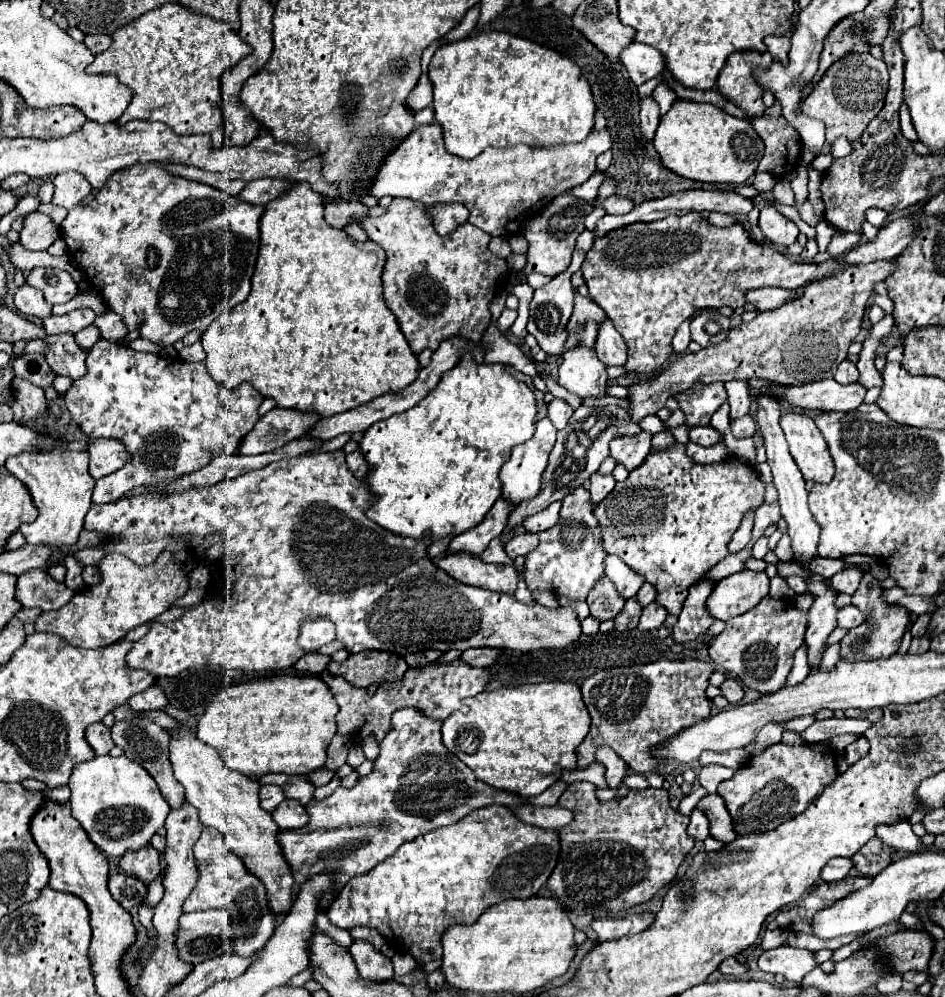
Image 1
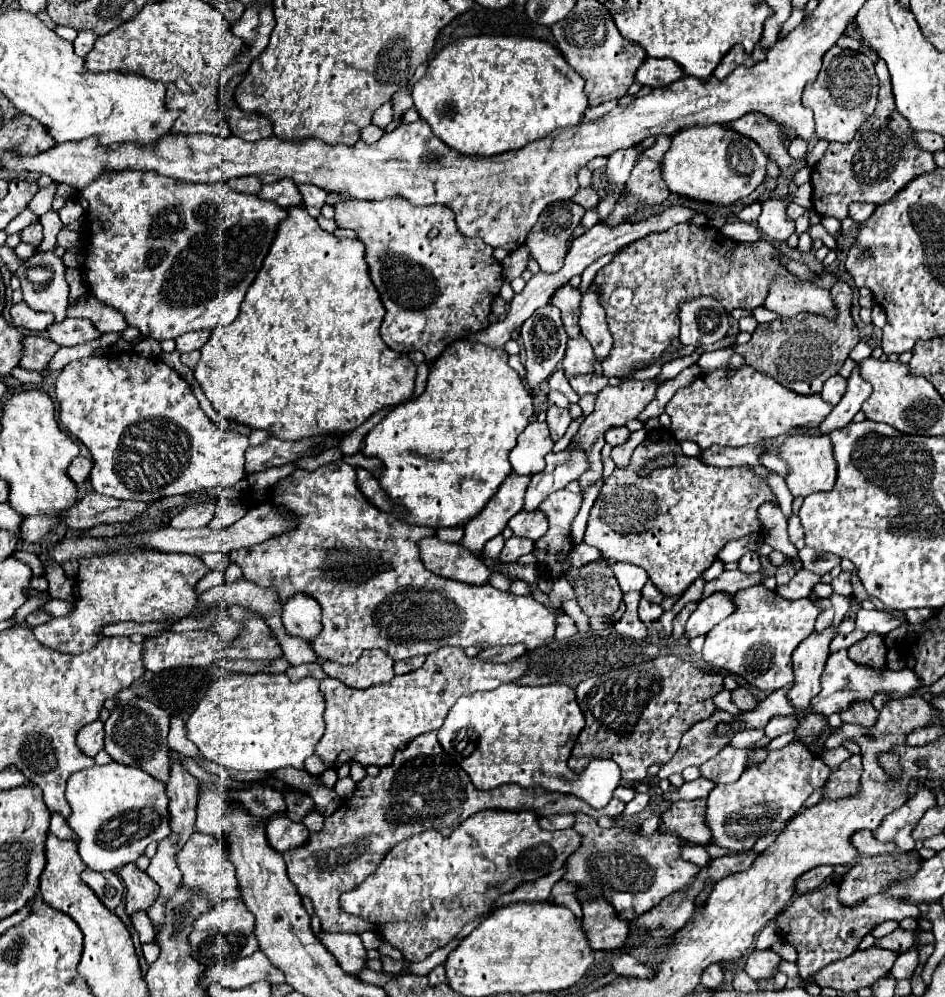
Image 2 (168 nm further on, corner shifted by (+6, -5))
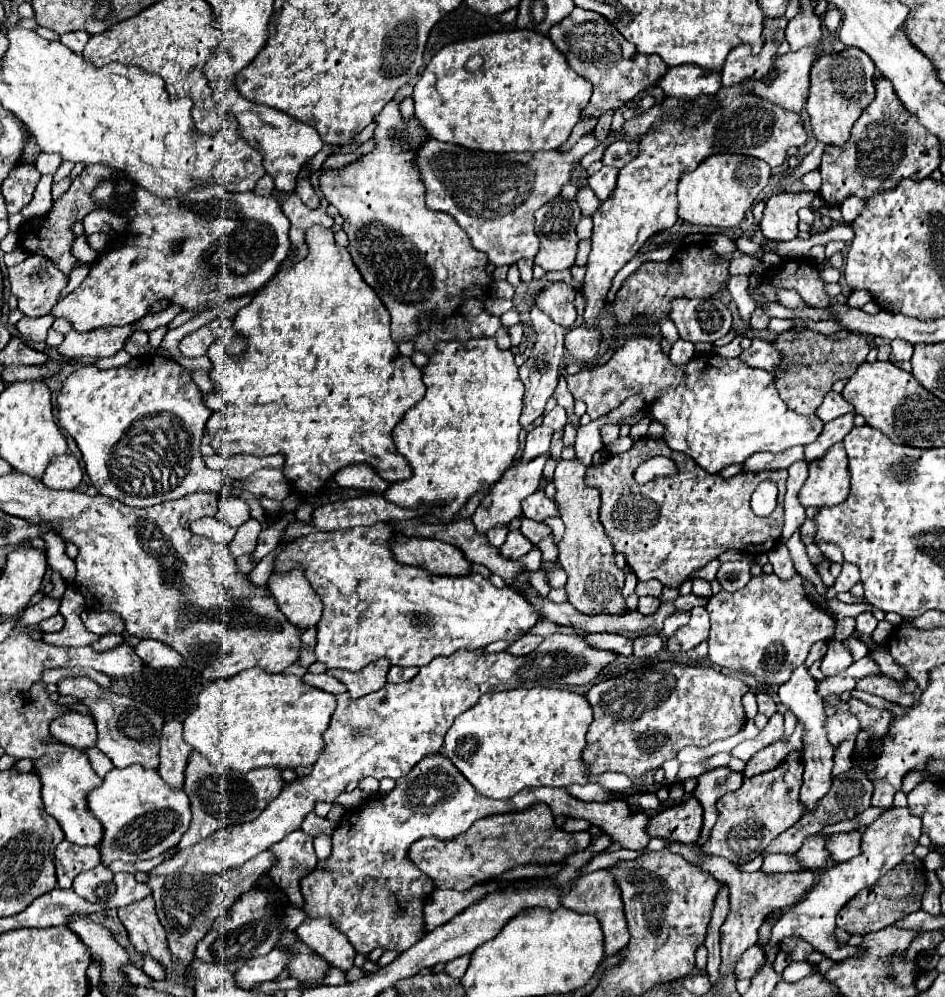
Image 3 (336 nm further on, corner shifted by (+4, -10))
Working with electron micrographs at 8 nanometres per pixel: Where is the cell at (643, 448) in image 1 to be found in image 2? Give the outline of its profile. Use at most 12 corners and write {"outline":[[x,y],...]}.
{"outline":[[625,426],[607,430],[605,440],[611,446],[627,442],[629,432]]}

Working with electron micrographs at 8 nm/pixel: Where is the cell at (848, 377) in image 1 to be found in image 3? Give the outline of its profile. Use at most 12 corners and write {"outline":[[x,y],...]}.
{"outline":[[829,391],[817,409],[823,423],[853,411],[841,393]]}

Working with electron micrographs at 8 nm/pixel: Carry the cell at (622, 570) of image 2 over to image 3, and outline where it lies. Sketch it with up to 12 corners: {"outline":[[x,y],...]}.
{"outline":[[639,581],[635,595],[659,597],[663,585],[659,581]]}

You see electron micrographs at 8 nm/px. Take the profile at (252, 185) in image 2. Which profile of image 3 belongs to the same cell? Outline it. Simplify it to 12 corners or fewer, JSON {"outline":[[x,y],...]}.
{"outline":[[269,175],[257,181],[253,193],[269,197],[275,189]]}

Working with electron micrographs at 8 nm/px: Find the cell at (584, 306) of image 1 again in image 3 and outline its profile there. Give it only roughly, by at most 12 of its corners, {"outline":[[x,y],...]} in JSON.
{"outline":[[567,283],[541,291],[535,305],[555,323],[571,329],[577,321],[575,295]]}

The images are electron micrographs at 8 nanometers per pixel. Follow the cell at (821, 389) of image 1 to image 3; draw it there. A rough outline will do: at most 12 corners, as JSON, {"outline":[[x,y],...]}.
{"outline":[[651,337],[567,377],[597,419],[641,393],[709,473],[823,431],[741,359],[673,365]]}

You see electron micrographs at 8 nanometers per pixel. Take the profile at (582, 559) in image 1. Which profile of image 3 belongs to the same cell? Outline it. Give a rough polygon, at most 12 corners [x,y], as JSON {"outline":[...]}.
{"outline":[[543,491],[523,503],[523,515],[533,521],[559,517],[559,507]]}

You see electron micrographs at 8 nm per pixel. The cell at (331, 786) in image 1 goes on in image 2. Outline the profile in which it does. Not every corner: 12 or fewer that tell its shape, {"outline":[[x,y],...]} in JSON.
{"outline":[[311,810],[303,824],[309,832],[323,828],[323,812]]}

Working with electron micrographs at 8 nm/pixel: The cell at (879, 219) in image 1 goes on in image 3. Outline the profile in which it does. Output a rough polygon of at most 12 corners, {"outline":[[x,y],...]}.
{"outline":[[847,197],[841,203],[845,223],[855,221],[865,207],[863,199]]}

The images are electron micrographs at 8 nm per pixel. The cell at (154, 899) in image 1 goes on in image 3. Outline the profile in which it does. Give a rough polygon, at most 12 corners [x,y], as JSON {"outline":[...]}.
{"outline":[[143,953],[143,971],[151,979],[163,979],[163,965]]}

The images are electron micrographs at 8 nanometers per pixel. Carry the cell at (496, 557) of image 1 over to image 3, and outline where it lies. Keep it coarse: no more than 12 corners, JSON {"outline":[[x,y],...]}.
{"outline":[[495,527],[487,539],[495,549],[505,543],[509,529]]}

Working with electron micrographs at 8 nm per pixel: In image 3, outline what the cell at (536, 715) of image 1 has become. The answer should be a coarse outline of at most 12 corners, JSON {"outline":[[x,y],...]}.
{"outline":[[551,687],[481,695],[443,753],[489,799],[585,785],[593,719]]}

